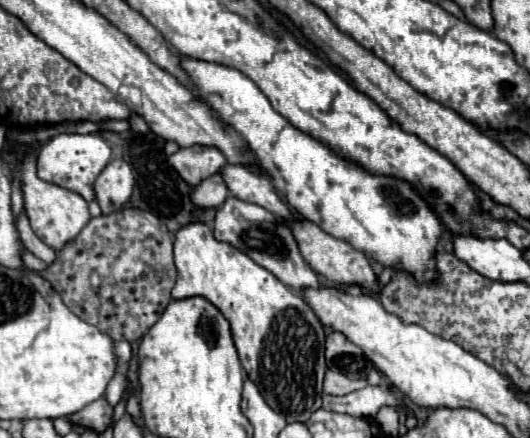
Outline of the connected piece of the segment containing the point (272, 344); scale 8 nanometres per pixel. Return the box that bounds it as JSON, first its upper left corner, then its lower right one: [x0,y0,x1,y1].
[172,224,326,422]

